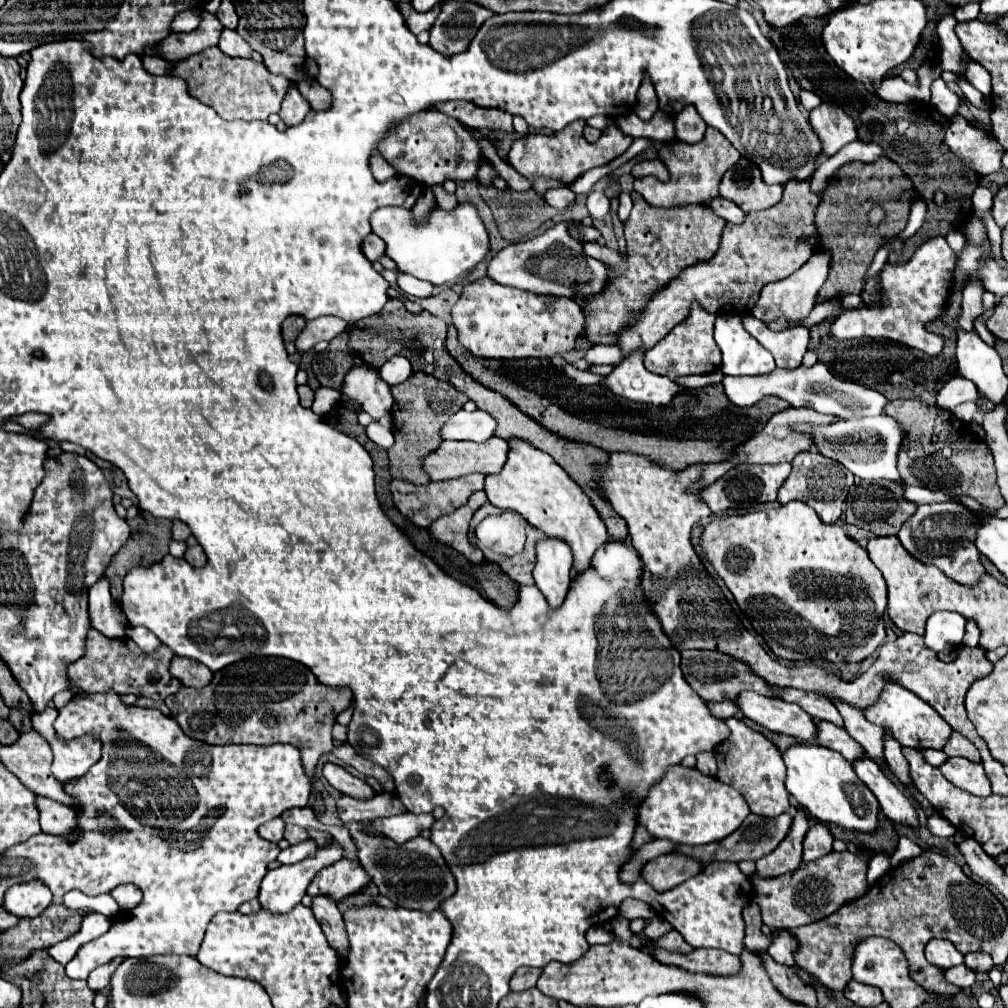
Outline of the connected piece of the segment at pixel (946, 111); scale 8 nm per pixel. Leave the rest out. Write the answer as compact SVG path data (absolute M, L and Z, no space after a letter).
M936 79L932 83L932 95L936 95L938 103L934 103L934 107L942 115L946 117L952 117L956 115L956 109L960 105L960 99L946 87L946 83L942 79Z

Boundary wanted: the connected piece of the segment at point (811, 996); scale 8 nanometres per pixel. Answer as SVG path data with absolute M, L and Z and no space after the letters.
M760 953L760 957L762 957L762 963L764 963L774 987L784 997L788 997L788 1001L794 1001L794 1003L800 1003L806 1007L816 1007L816 989L812 989L810 985L800 981L794 975L792 967L786 967L786 965L772 961L766 953Z

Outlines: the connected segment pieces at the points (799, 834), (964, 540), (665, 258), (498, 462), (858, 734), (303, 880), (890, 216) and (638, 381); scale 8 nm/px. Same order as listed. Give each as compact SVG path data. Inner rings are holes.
M796 811L794 815L794 823L792 829L786 837L786 841L782 841L772 853L768 853L766 857L756 861L756 873L758 877L778 877L790 871L796 871L800 861L802 861L802 839L808 831L808 819L802 811Z
M932 503L922 505L916 509L916 513L902 525L898 531L900 543L906 547L908 553L912 553L918 561L926 565L936 565L946 573L946 577L964 583L974 585L982 575L986 575L980 553L974 545L974 531L978 523L974 515L960 503Z
M639 196L634 201L626 233L626 251L618 253L597 242L583 243L587 256L602 261L608 267L608 285L598 297L586 297L584 305L584 337L590 345L612 345L618 341L622 329L632 325L636 317L646 309L650 297L662 291L668 281L680 275L682 269L696 265L714 257L720 245L720 235L726 221L718 217L706 205L686 205L686 207L650 207Z
M490 437L486 443L474 443L474 441L442 441L442 445L432 451L424 459L424 469L434 481L446 481L446 479L456 479L468 473L482 473L482 475L492 475L498 473L508 455L508 443L500 437Z
M830 697L830 701L838 707L838 711L844 717L844 729L848 731L848 735L852 739L856 739L868 759L874 759L874 763L878 763L880 767L886 769L886 773L894 779L894 775L890 773L890 769L886 767L886 757L882 757L882 747L884 747L884 729L880 725L874 725L870 721L866 721L864 713L860 709L854 709L854 705L846 705L846 701L838 701L838 697Z
M330 841L330 843L326 843L326 845L318 845L316 853L310 855L310 857L306 857L306 859L300 861L300 863L282 865L282 867L278 867L278 869L268 871L266 877L264 877L264 881L262 881L262 885L260 885L260 895L258 895L262 907L268 909L268 911L274 911L274 913L288 913L290 909L294 909L294 907L302 901L302 897L306 895L306 887L310 885L310 881L314 879L314 875L316 875L322 867L332 865L332 863L338 861L338 859L342 859L342 845L340 845L338 841Z
M880 159L876 163L848 163L834 173L834 183L826 187L822 195L822 203L816 209L814 225L818 229L818 249L826 249L830 253L830 273L822 289L818 291L818 301L830 301L830 297L844 295L860 295L866 273L872 265L876 251L882 247L886 237L898 235L908 221L910 199L916 195L914 185L900 167L890 159ZM880 205L886 211L886 217L880 225L870 225L868 211Z
M642 349L630 353L622 359L622 363L606 375L602 387L612 391L618 397L636 401L636 403L652 403L652 405L668 405L678 393L686 389L676 385L672 379L662 375L654 375L644 369L644 353Z

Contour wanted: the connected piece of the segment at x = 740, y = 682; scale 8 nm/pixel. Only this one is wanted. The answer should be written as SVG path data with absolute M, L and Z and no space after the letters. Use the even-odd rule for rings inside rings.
M682 651L682 673L690 687L706 701L722 701L724 697L734 701L734 697L742 691L754 691L766 697L780 697L780 693L774 691L762 677L758 677L746 663L718 651Z

